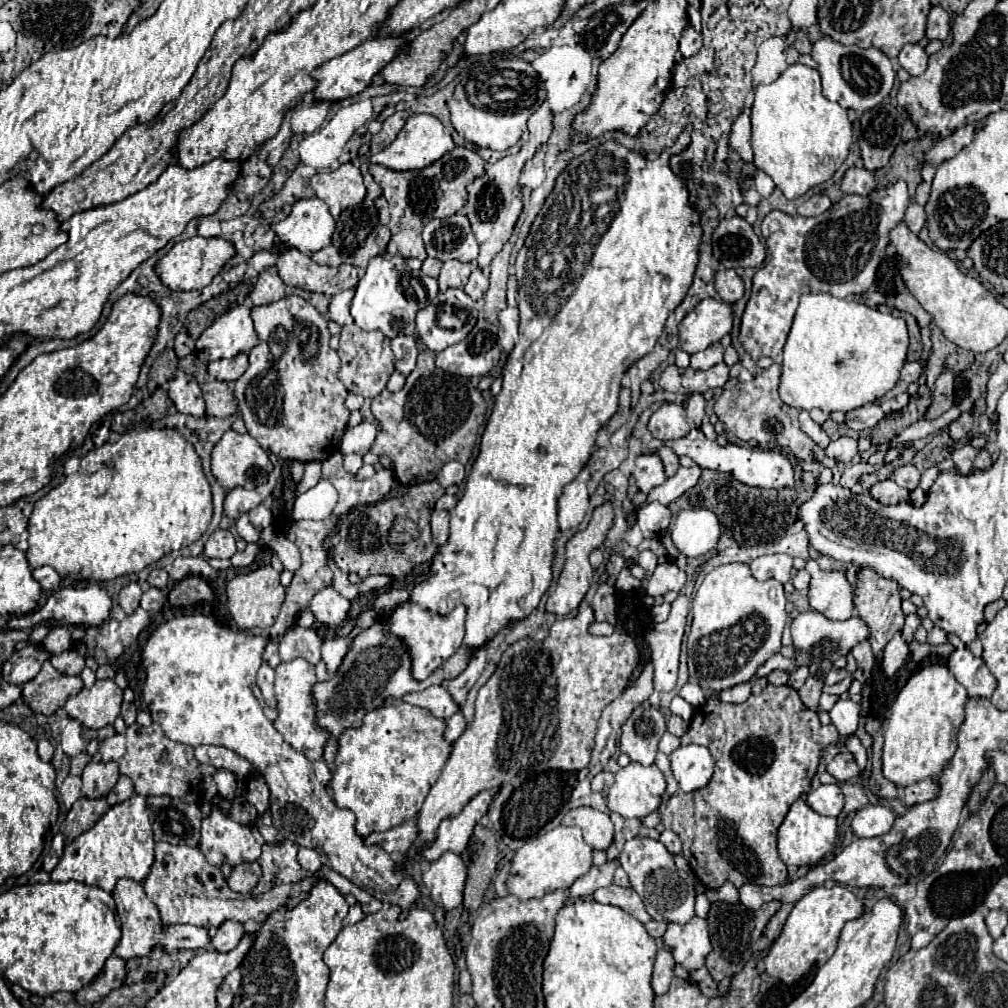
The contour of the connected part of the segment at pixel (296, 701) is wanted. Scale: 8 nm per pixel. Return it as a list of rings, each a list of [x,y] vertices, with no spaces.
[[[294,659],[288,663],[280,663],[276,667],[276,721],[274,727],[282,733],[284,739],[288,739],[288,743],[304,753],[310,761],[318,761],[322,759],[322,751],[330,739],[330,731],[318,727],[318,713],[314,707],[314,697],[312,697],[312,689],[316,683],[316,675],[314,675],[314,665],[310,665],[304,659]]]

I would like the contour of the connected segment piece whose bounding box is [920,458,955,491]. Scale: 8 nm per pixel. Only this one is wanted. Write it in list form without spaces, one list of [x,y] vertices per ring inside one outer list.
[[[948,458],[934,467],[930,467],[922,473],[922,481],[920,481],[920,487],[924,489],[924,491],[928,491],[932,485],[934,485],[934,481],[936,481],[936,477],[938,477],[938,473],[944,470],[947,467],[955,467],[954,462],[951,458]]]

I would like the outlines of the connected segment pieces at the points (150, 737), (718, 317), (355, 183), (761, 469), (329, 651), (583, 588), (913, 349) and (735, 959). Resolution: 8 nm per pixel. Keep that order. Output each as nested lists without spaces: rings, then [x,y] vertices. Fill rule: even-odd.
[[[134,723],[124,733],[106,737],[98,751],[102,761],[116,761],[120,765],[120,773],[132,779],[138,795],[170,795],[186,803],[200,801],[202,773],[200,763],[194,757],[194,747],[170,741],[158,723],[152,723],[150,727]]]
[[[702,299],[678,325],[680,349],[692,355],[704,351],[712,343],[718,343],[732,329],[732,313],[730,303]]]
[[[344,163],[330,173],[316,173],[310,179],[310,185],[316,197],[330,207],[330,213],[334,217],[338,217],[344,209],[362,203],[362,199],[366,197],[362,173],[352,163]]]
[[[692,429],[686,437],[674,439],[674,441],[658,441],[652,439],[646,447],[644,453],[652,453],[656,451],[660,445],[668,445],[674,449],[676,455],[688,455],[690,459],[694,459],[696,465],[700,465],[702,469],[714,469],[714,471],[722,471],[722,473],[730,473],[734,475],[734,479],[738,479],[740,483],[748,485],[748,487],[762,487],[762,489],[786,489],[794,485],[794,467],[788,461],[788,457],[784,457],[778,451],[762,451],[762,449],[746,449],[740,445],[732,445],[728,443],[726,447],[720,447],[716,441],[708,441],[704,437],[704,433],[700,429]]]
[[[356,625],[356,627],[352,629],[350,635],[346,635],[346,637],[336,637],[336,639],[330,639],[330,641],[324,641],[324,645],[322,645],[322,661],[326,663],[328,673],[338,671],[338,667],[342,665],[342,659],[346,657],[348,649],[350,649],[350,645],[352,645],[352,641],[354,641],[354,637],[360,635],[362,631],[364,631],[364,627]]]
[[[602,505],[602,507],[596,507],[594,509],[594,515],[588,523],[588,527],[584,531],[578,531],[568,543],[566,543],[566,563],[564,563],[564,569],[560,573],[560,579],[558,579],[558,585],[556,589],[550,593],[548,601],[546,601],[546,611],[548,613],[554,613],[558,617],[566,617],[570,613],[574,613],[578,609],[578,605],[582,603],[584,595],[588,593],[590,589],[590,583],[592,583],[592,577],[594,577],[594,569],[592,565],[588,563],[588,555],[592,549],[600,547],[608,529],[612,527],[612,519],[614,519],[614,513],[612,513],[612,505]]]
[[[892,309],[890,313],[902,317],[906,321],[906,325],[908,325],[908,331],[910,331],[910,349],[908,349],[906,361],[918,361],[920,353],[922,353],[922,341],[920,341],[920,327],[918,327],[916,319],[910,313],[904,313],[904,311],[898,311],[898,309]]]
[[[778,899],[764,903],[758,911],[750,911],[744,905],[728,905],[728,903],[712,903],[710,913],[706,917],[708,929],[710,929],[710,939],[712,939],[712,953],[706,957],[706,969],[710,971],[712,979],[720,983],[722,979],[730,979],[742,967],[750,961],[754,955],[754,949],[760,947],[760,937],[764,931],[764,925],[770,921],[770,917],[780,909],[782,903]]]

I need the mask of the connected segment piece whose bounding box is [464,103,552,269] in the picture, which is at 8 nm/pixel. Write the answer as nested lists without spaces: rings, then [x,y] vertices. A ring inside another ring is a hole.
[[[542,103],[540,109],[530,117],[530,137],[522,145],[522,149],[516,155],[506,155],[498,159],[496,163],[488,163],[484,175],[474,179],[468,187],[468,201],[466,201],[466,217],[470,219],[472,231],[476,235],[476,241],[480,245],[480,255],[478,255],[478,267],[488,269],[494,255],[502,251],[504,243],[510,239],[512,229],[518,221],[518,215],[522,213],[522,193],[520,193],[520,173],[524,165],[534,157],[534,153],[540,149],[540,145],[546,143],[548,133],[552,129],[552,113],[548,103]],[[536,123],[536,125],[534,125]]]

